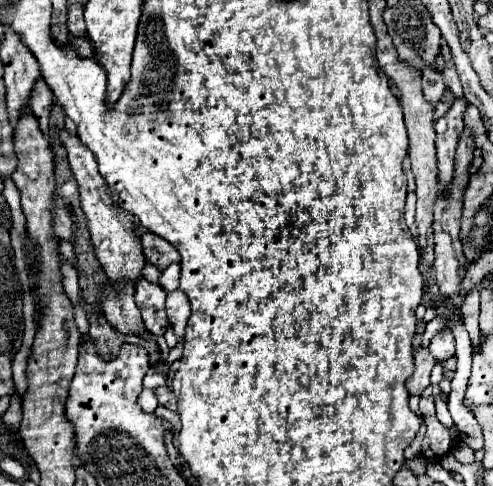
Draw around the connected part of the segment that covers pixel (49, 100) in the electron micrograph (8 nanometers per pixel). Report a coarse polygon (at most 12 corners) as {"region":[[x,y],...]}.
{"region":[[40,76],[32,88],[30,106],[48,136],[54,94]]}

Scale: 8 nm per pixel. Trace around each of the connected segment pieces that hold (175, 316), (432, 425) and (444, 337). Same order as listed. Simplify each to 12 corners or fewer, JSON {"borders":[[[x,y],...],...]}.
{"borders":[[[182,290],[168,294],[166,312],[176,338],[184,338],[190,304]],[[420,398],[426,424],[422,456],[434,460],[454,446],[434,412],[434,398]],[[450,330],[434,336],[428,350],[438,362],[454,356]]]}

